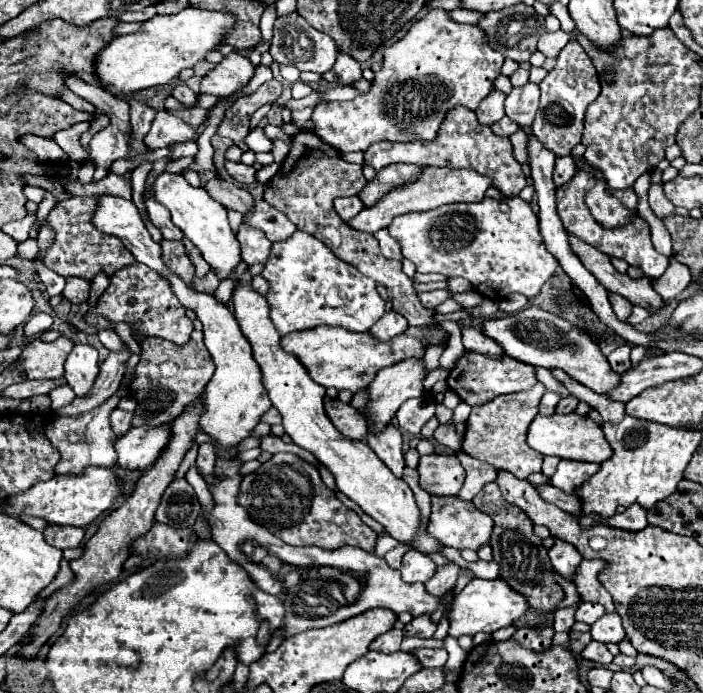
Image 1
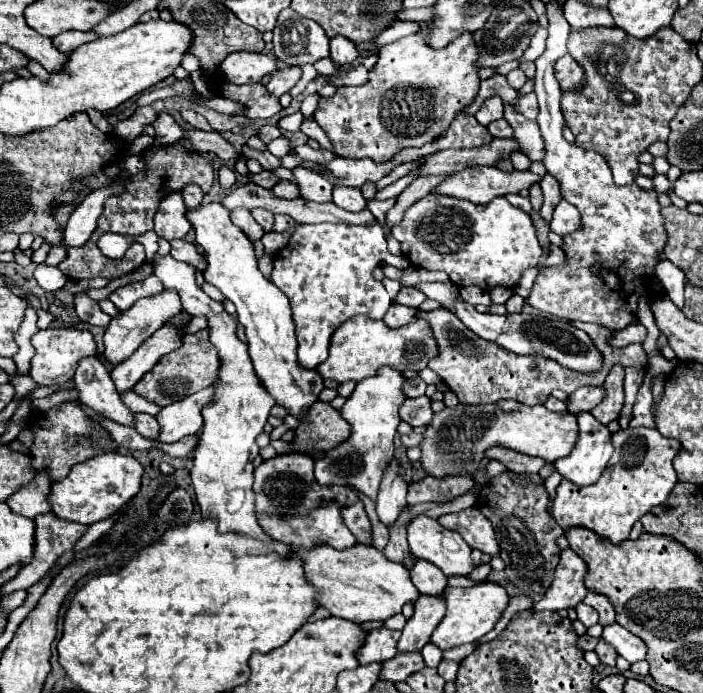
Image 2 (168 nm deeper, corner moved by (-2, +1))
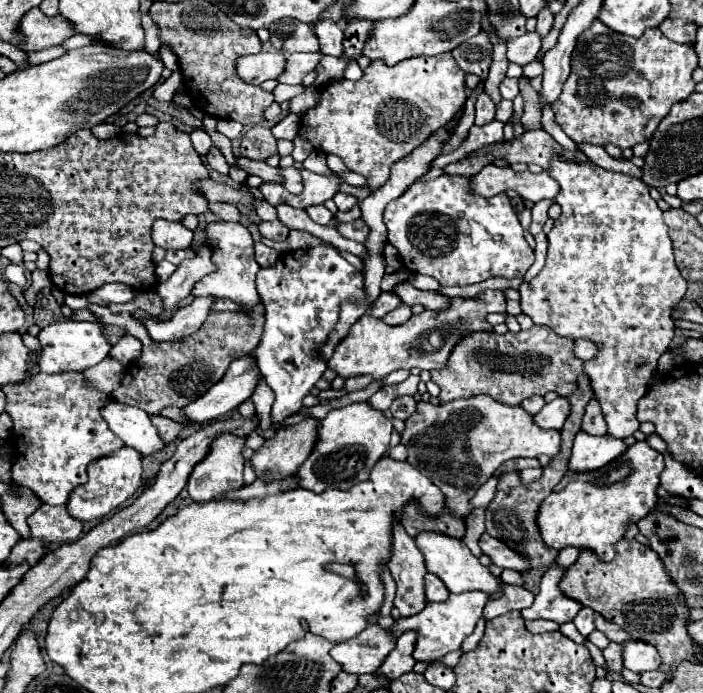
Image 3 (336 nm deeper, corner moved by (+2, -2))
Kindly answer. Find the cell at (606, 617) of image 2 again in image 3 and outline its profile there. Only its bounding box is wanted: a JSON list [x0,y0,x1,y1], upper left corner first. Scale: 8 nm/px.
[596,614,632,642]

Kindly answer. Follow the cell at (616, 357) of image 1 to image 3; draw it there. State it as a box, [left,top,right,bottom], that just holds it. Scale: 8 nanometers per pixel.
[582,398,606,436]

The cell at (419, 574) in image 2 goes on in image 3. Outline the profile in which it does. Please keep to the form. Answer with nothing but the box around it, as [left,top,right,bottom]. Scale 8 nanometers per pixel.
[426,574,448,602]

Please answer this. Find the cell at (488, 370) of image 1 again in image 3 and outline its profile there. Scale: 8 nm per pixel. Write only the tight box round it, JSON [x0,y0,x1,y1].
[432,326,582,406]

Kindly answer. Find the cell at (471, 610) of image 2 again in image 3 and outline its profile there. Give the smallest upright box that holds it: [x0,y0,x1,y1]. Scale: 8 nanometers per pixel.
[390,592,490,662]

